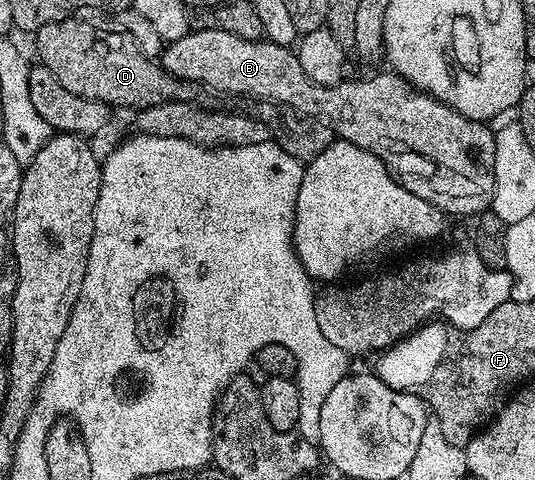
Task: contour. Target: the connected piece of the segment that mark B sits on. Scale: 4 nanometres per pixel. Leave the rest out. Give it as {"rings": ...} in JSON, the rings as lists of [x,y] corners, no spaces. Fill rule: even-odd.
{"rings":[[[213,27],[195,28],[180,39],[169,42],[161,51],[160,64],[179,82],[191,81],[194,85],[203,85],[214,93],[227,93],[230,97],[254,97],[255,102],[274,101],[277,105],[292,107],[306,117],[316,117],[319,121],[327,122],[341,140],[361,149],[378,151],[381,150],[382,141],[391,141],[394,144],[391,146],[399,150],[411,149],[414,153],[424,155],[427,161],[436,163],[439,169],[452,171],[455,179],[465,188],[484,199],[489,199],[494,193],[495,130],[489,129],[489,124],[460,115],[393,71],[378,73],[375,77],[362,77],[359,81],[343,79],[339,85],[318,85],[304,75],[304,67],[300,67],[300,59],[293,48],[277,45],[269,39],[249,41],[235,33]]]}

